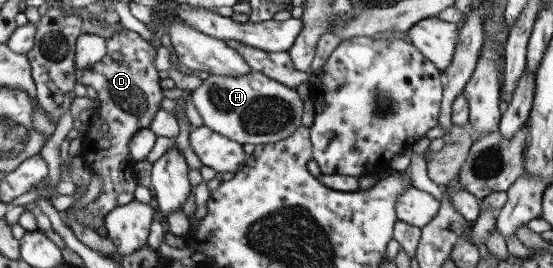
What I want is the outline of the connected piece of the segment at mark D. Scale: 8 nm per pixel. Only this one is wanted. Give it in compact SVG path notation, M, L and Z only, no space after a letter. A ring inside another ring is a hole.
M122 27L119 32L105 39L105 52L106 55L88 69L75 70L75 78L77 81L85 87L87 85L92 87L100 102L100 108L96 110L96 113L98 113L97 121L93 125L87 124L86 131L82 136L81 155L83 163L87 165L90 173L95 173L100 176L102 186L95 199L92 199L92 201L86 203L85 206L73 211L75 222L81 223L93 231L103 226L104 216L112 208L124 205L133 200L133 191L137 183L132 170L134 161L131 160L128 153L129 141L139 129L147 128L150 125L154 114L158 111L159 104L164 98L162 89L158 86L158 82L160 81L158 71L156 71L154 64L152 64L155 56L155 48L142 40L139 34Z

